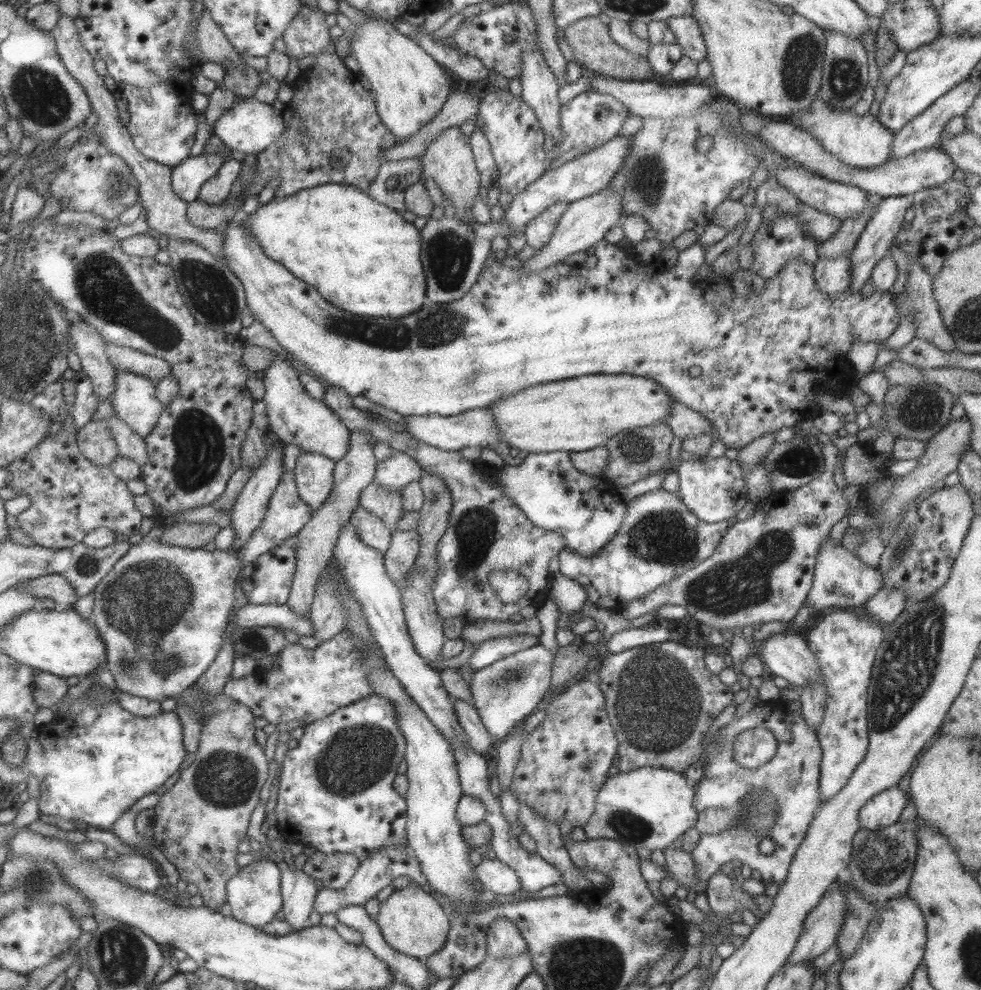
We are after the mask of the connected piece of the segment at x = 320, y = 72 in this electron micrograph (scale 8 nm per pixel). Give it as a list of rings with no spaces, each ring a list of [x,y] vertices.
[[[301,4],[301,11],[295,19],[287,24],[281,39],[285,42],[287,56],[301,58],[308,55],[315,56],[313,67],[301,74],[299,81],[292,85],[293,94],[288,103],[282,108],[280,115],[284,122],[283,136],[269,144],[267,149],[256,156],[257,174],[252,182],[246,186],[246,194],[256,194],[266,185],[271,177],[278,178],[279,184],[274,189],[275,197],[291,196],[294,192],[311,188],[320,184],[345,184],[365,191],[374,181],[378,166],[384,160],[383,152],[399,141],[391,135],[378,117],[374,97],[361,86],[357,74],[349,71],[335,53],[333,42],[329,36],[329,26],[324,22],[325,14],[319,8],[311,9]]]

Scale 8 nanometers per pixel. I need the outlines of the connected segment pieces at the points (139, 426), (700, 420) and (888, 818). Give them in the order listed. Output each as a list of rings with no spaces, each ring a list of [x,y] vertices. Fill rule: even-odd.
[[[115,367],[112,383],[114,387],[110,404],[114,414],[143,438],[153,428],[163,410],[155,396],[155,382]]]
[[[673,401],[669,414],[664,420],[672,433],[683,440],[696,434],[712,435],[712,422],[696,410],[686,407],[679,401]]]
[[[897,786],[879,791],[859,807],[857,811],[859,826],[861,829],[877,830],[893,824],[906,804],[905,792],[897,789]]]

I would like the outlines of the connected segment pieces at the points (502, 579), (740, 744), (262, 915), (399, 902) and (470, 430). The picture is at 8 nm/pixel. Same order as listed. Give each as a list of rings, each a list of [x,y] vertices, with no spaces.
[[[499,570],[488,574],[493,594],[503,603],[517,602],[526,596],[528,582],[523,575],[511,570]]]
[[[753,727],[741,732],[733,742],[733,760],[737,766],[755,770],[769,762],[769,757],[777,748],[777,739],[770,730],[763,727]]]
[[[258,859],[241,867],[237,874],[226,882],[226,902],[230,906],[231,916],[239,922],[257,928],[270,923],[282,905],[280,872],[277,865],[269,859]]]
[[[404,887],[390,892],[390,895],[379,905],[377,918],[382,939],[397,952],[402,952],[415,959],[428,957],[436,953],[445,942],[450,921],[441,906],[433,897],[420,887]]]
[[[477,408],[464,410],[455,416],[439,416],[428,414],[425,416],[404,416],[405,430],[417,442],[422,442],[426,446],[433,446],[444,451],[458,451],[463,447],[479,447],[481,442],[500,443],[496,424],[492,420],[490,410]]]

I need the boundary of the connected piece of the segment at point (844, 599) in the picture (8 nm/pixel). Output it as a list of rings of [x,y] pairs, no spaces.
[[[825,537],[815,560],[811,588],[802,606],[810,606],[815,611],[827,606],[859,606],[881,588],[882,578],[876,568],[861,563],[854,554],[845,551],[840,545],[835,546],[829,537]]]

